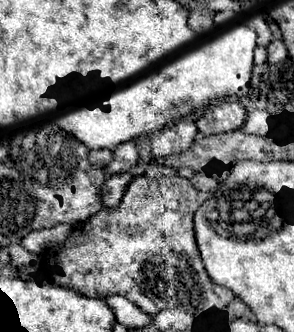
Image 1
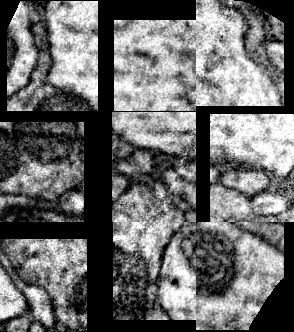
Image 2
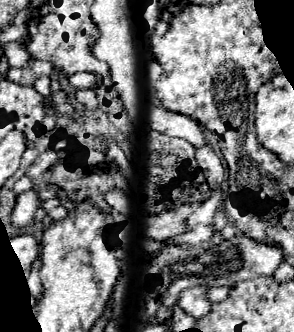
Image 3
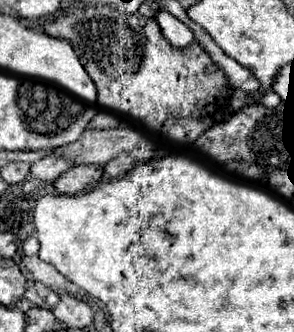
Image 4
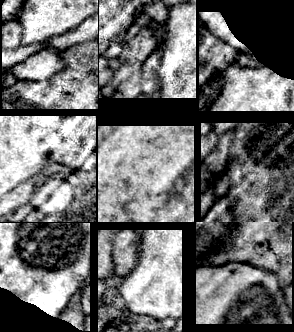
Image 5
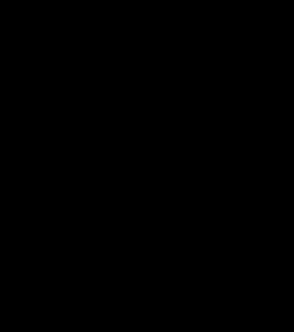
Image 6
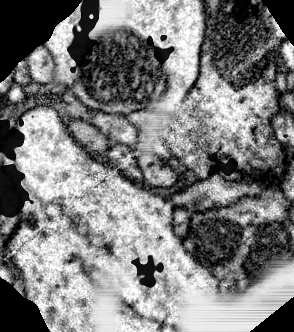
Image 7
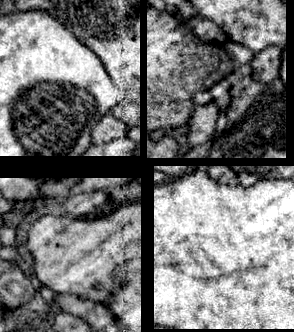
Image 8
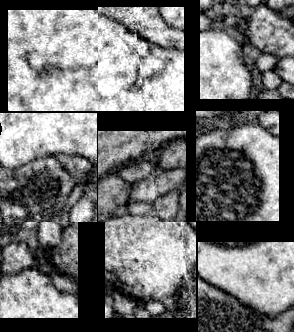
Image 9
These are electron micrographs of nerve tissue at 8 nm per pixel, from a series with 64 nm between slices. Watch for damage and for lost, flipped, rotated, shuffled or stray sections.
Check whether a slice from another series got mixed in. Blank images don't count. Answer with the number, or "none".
3

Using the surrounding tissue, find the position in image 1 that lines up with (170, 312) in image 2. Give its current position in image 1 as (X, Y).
(232, 289)

